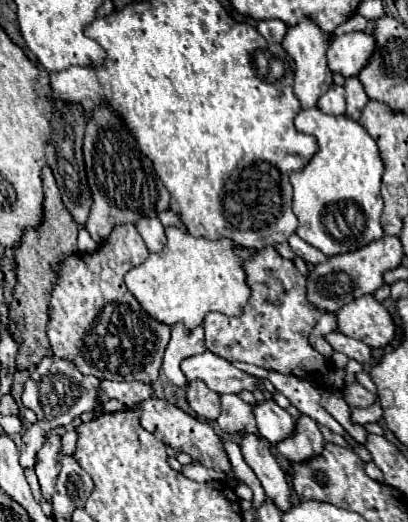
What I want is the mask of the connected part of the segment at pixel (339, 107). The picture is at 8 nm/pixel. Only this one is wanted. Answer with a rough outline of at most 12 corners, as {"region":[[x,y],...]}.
{"region":[[332,84],[318,108],[326,114],[344,114],[344,88]]}

